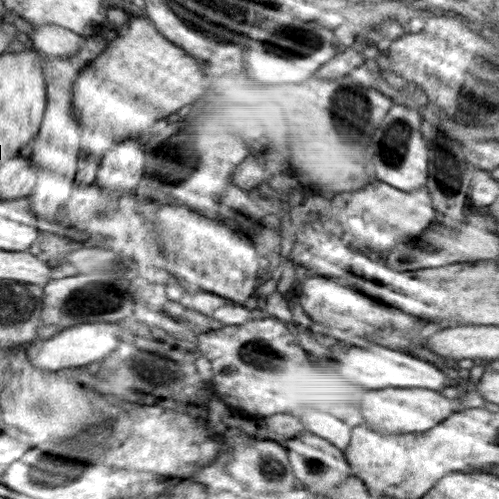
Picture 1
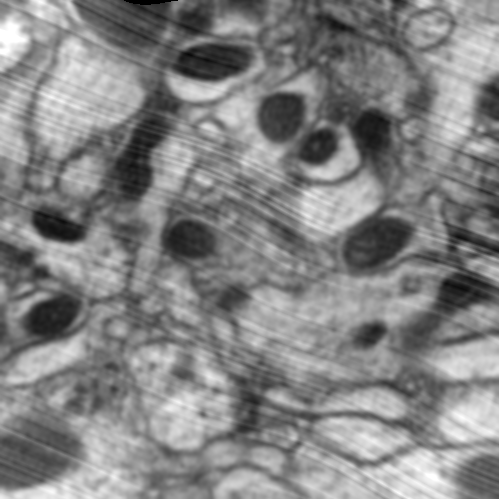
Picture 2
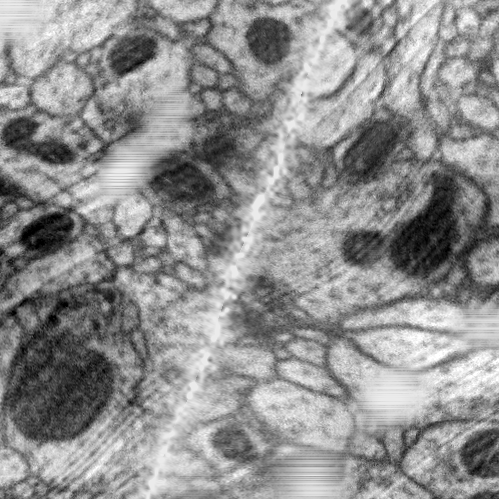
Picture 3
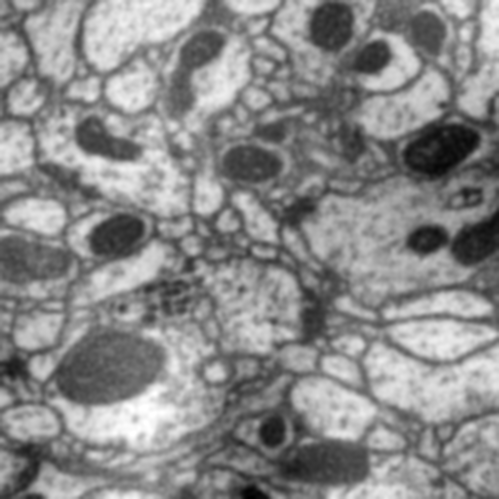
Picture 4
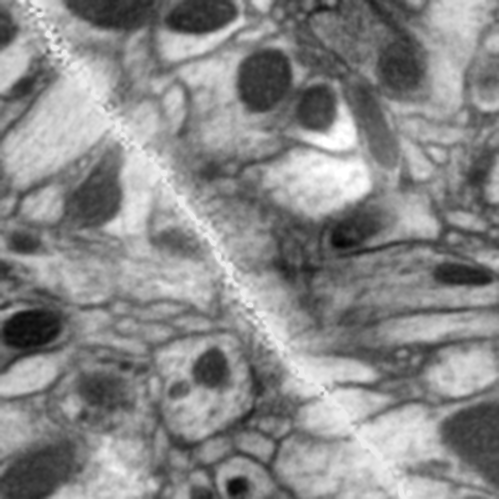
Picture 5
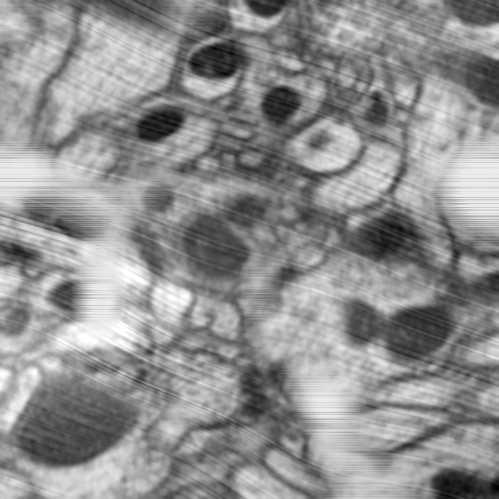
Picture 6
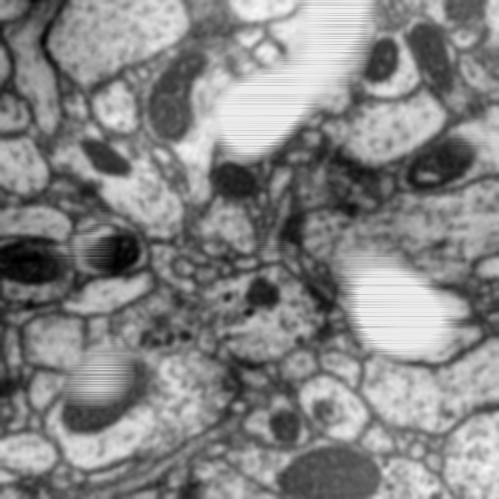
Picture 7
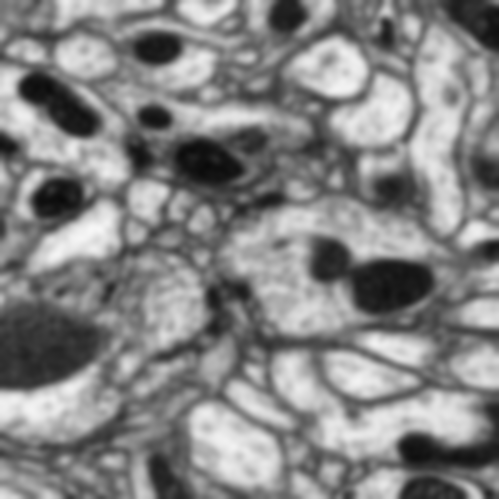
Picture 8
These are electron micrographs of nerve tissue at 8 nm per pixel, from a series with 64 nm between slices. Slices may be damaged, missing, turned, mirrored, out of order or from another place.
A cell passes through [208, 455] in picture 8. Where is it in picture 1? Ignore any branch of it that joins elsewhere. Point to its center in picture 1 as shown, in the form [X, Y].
[318, 464]

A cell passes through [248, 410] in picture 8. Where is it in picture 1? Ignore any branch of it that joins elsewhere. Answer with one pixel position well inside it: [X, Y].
[329, 427]

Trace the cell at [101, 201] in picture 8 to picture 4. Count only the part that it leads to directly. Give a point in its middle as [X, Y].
[157, 258]

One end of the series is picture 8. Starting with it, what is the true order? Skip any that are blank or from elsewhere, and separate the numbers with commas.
8, 6, 3, 4, 2, 7, 5, 1

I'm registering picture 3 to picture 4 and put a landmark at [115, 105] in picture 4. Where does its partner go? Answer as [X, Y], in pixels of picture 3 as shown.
[39, 112]

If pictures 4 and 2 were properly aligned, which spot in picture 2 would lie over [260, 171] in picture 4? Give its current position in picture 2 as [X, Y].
[200, 248]

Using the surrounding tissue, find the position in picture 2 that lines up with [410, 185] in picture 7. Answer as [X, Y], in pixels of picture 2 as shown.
[346, 267]

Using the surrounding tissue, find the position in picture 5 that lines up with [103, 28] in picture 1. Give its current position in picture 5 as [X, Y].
[33, 83]

